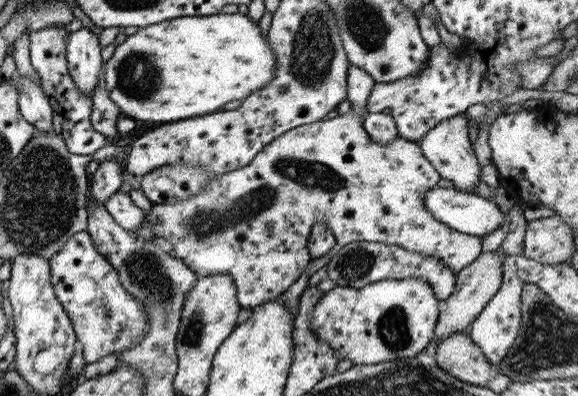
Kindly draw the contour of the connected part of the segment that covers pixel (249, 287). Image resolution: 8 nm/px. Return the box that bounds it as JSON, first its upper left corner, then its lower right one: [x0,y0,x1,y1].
[144,64,482,307]

